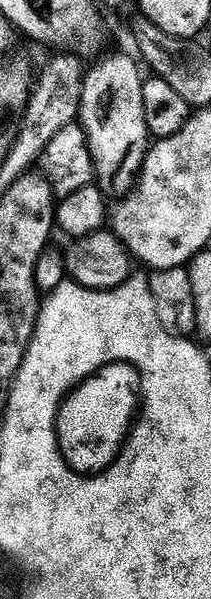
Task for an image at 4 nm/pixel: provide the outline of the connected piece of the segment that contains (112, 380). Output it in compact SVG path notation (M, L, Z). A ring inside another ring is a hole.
M117 366L117 370L105 370L105 398L87 396L67 398L63 418L59 418L59 431L63 432L63 450L75 467L73 472L79 476L97 476L101 468L107 468L109 460L113 460L113 458L107 458L107 454L111 456L117 454L121 440L127 436L129 426L135 420L135 408L141 410L143 404L147 406L147 400L149 396L147 396L145 384L137 382L135 374L127 366ZM103 434L111 434L113 438L107 450L101 450L97 454L97 460L81 456L79 448L85 448L85 442L91 442L91 440L83 440L83 436L103 436Z

